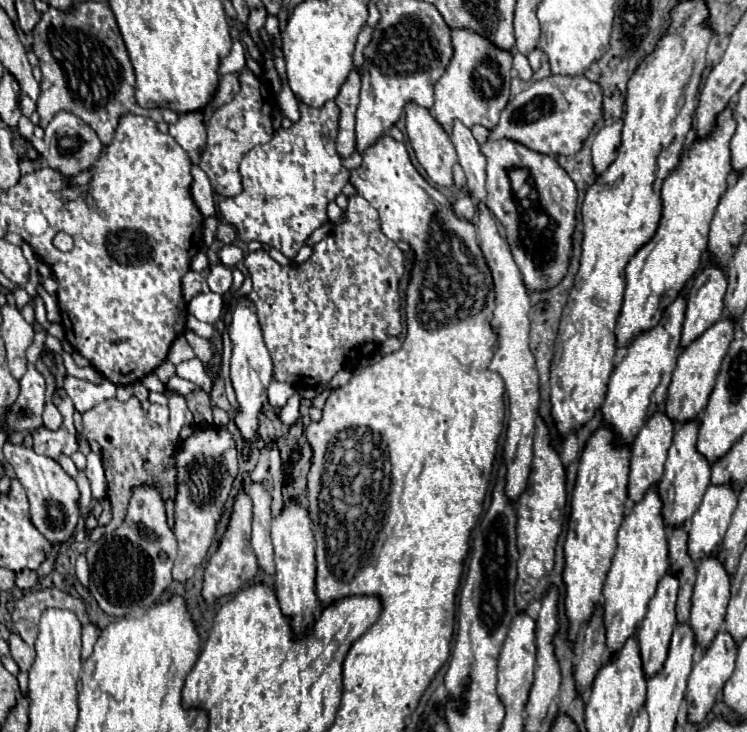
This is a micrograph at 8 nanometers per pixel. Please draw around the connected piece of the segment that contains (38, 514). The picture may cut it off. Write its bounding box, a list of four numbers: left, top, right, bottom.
[4,444,80,544]

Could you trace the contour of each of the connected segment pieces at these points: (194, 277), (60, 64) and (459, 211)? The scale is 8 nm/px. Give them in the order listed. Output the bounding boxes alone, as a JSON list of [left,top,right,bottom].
[[182,270,208,302],[32,2,178,146],[454,194,476,220]]

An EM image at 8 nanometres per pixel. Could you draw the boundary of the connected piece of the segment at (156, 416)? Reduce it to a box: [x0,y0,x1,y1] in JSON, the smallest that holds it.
[148,404,168,424]

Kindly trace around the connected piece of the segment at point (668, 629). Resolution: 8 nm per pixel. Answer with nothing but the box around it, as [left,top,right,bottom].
[638,572,680,678]

